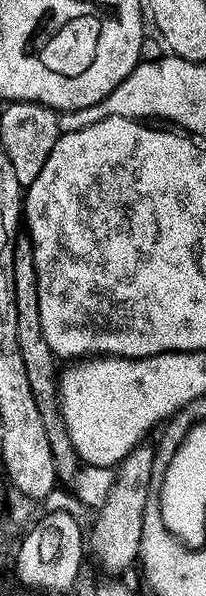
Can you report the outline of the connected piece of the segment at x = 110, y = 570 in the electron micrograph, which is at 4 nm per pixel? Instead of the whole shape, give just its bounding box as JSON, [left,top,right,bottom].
[90,441,156,576]

